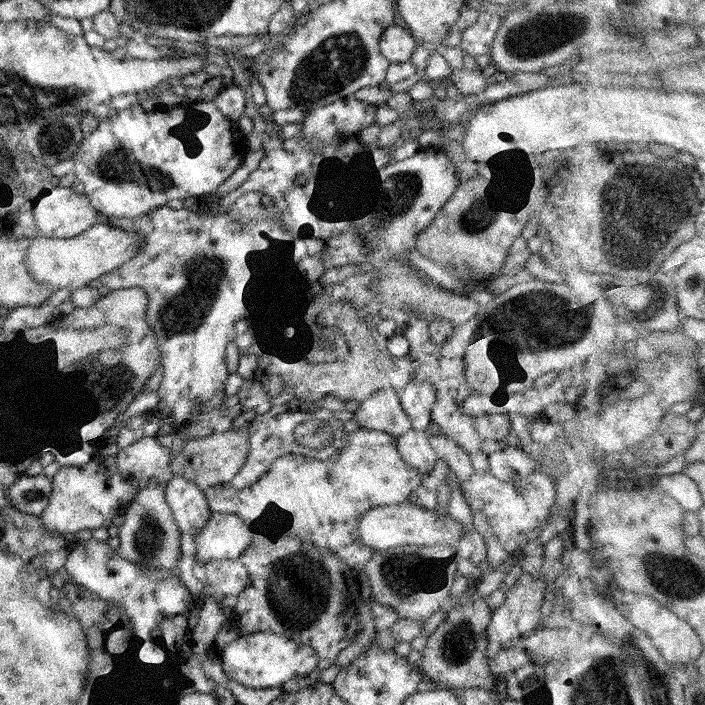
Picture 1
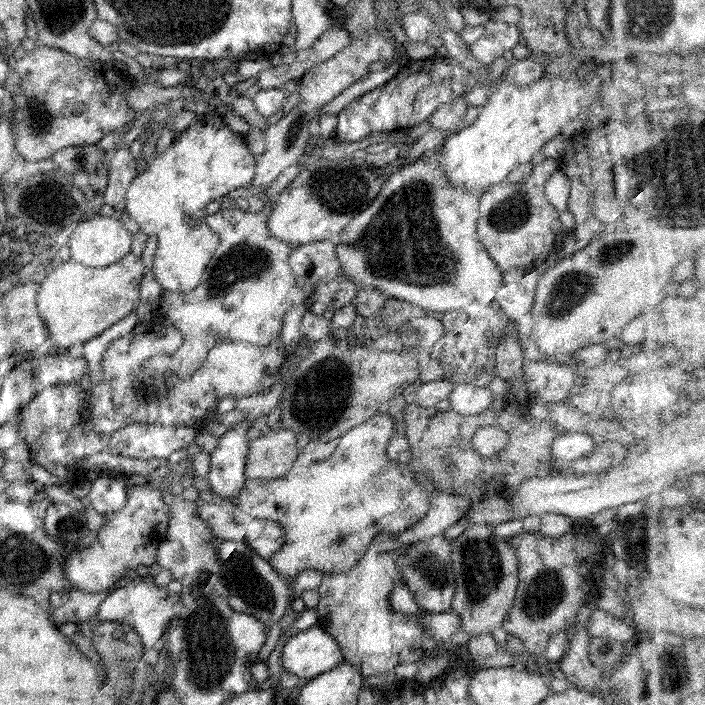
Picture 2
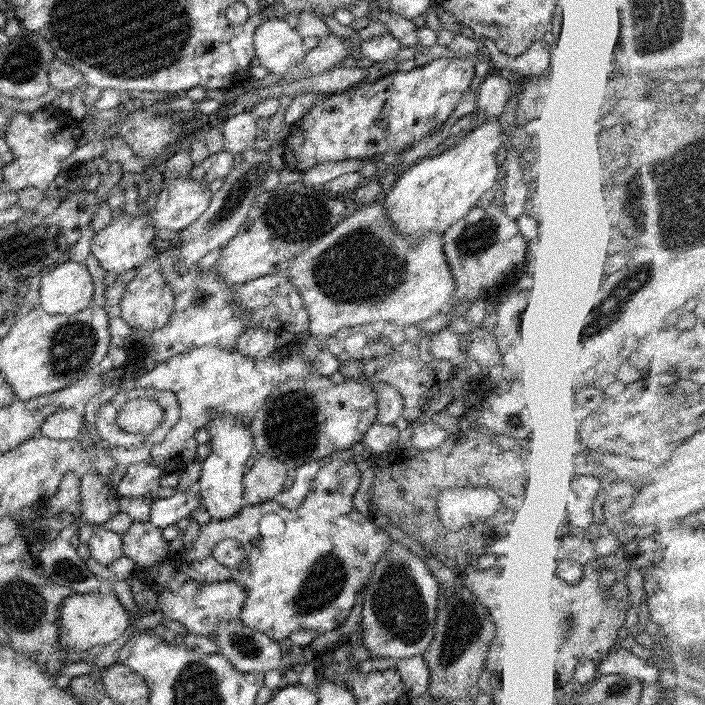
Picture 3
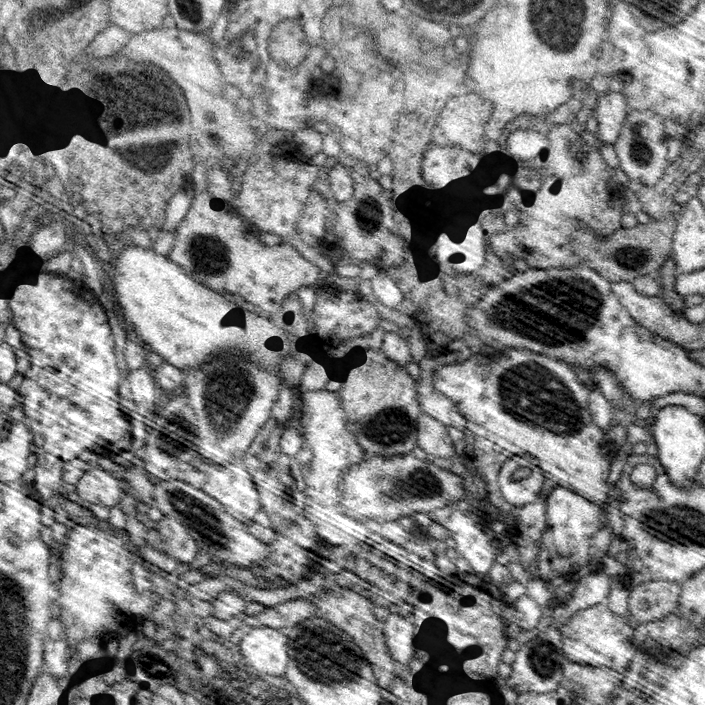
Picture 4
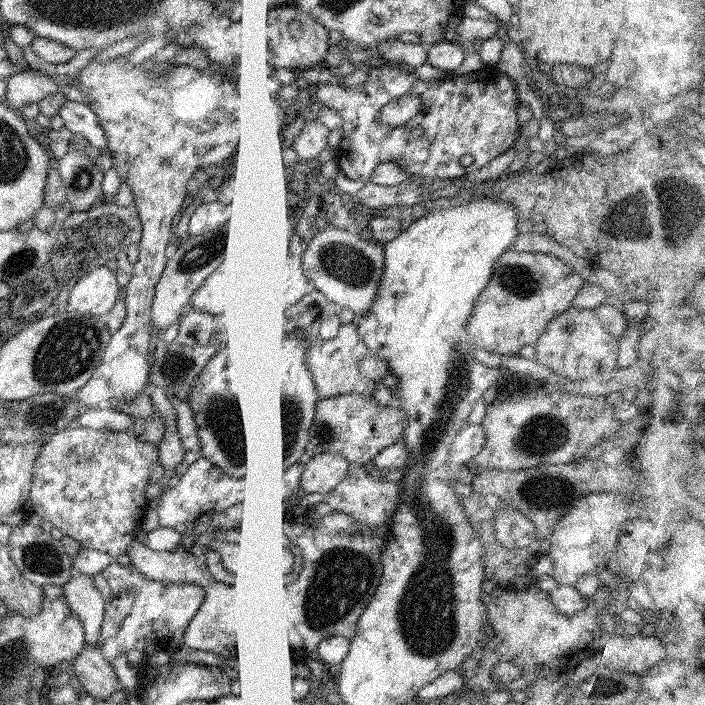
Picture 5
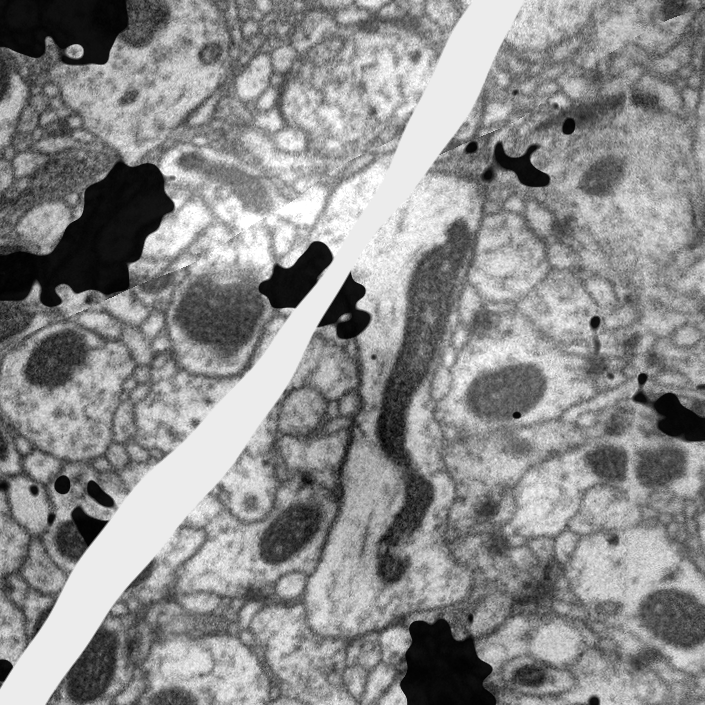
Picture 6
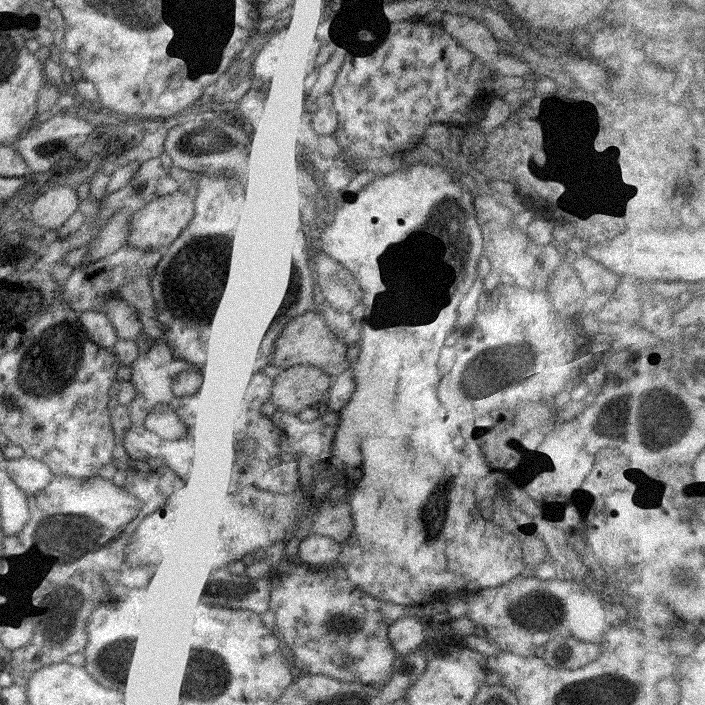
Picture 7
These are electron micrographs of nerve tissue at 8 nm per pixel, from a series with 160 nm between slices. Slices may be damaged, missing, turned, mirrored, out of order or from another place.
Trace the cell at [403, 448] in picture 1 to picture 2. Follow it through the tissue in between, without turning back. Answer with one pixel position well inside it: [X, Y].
[468, 399]

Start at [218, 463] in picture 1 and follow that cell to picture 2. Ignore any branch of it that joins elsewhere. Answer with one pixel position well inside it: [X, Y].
[271, 456]

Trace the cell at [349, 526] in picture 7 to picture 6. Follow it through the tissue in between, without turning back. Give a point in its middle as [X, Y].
[234, 558]

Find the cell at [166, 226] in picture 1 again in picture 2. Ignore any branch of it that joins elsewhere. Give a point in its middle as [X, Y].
[248, 287]

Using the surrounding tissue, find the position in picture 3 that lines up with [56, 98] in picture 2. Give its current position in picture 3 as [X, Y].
[27, 146]

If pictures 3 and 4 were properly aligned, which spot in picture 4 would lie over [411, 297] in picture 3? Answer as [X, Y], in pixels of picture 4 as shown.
[252, 309]

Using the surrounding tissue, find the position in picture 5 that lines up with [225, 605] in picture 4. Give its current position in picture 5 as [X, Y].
[139, 251]

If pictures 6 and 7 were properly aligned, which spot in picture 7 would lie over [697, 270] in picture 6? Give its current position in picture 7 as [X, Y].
[683, 241]

